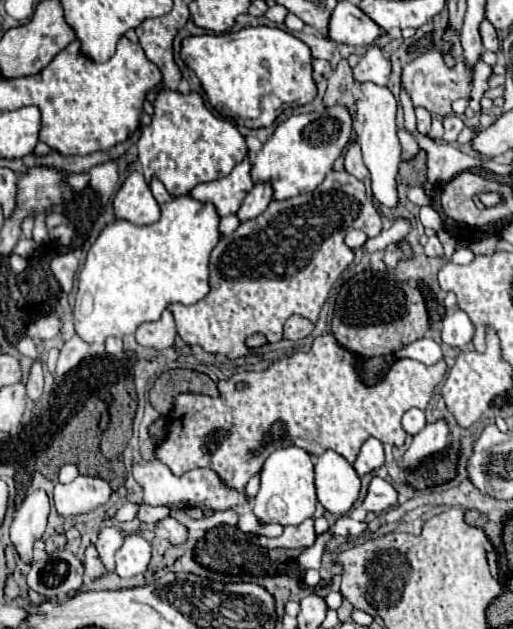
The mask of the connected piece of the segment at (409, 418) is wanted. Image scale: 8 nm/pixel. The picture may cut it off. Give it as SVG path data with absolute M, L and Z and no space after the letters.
M410 408L410 410L402 416L402 428L404 428L410 436L418 434L424 426L426 426L424 412L422 412L422 410L418 410L418 408Z

